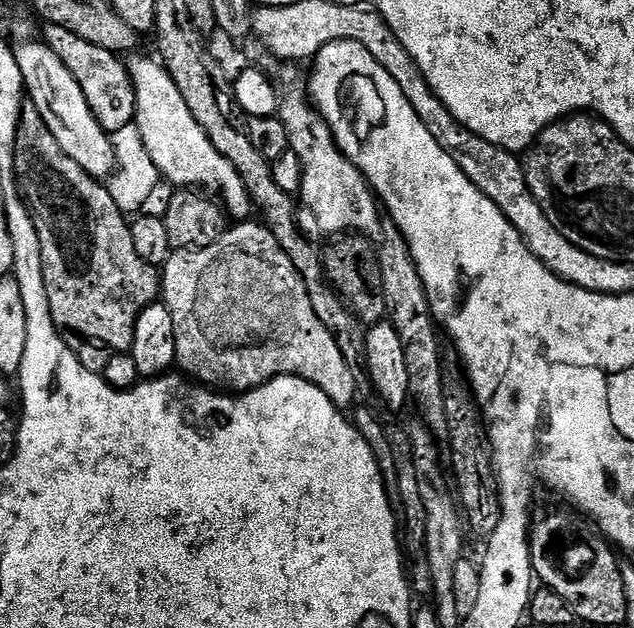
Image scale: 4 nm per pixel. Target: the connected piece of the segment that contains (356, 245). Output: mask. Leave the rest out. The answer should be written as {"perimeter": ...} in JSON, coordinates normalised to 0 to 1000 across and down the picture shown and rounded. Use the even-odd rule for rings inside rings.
{"perimeter":[[[535,376],[522,387],[517,384],[509,401],[509,435],[574,519],[588,521],[610,506],[598,408],[587,381],[577,376]]]}

